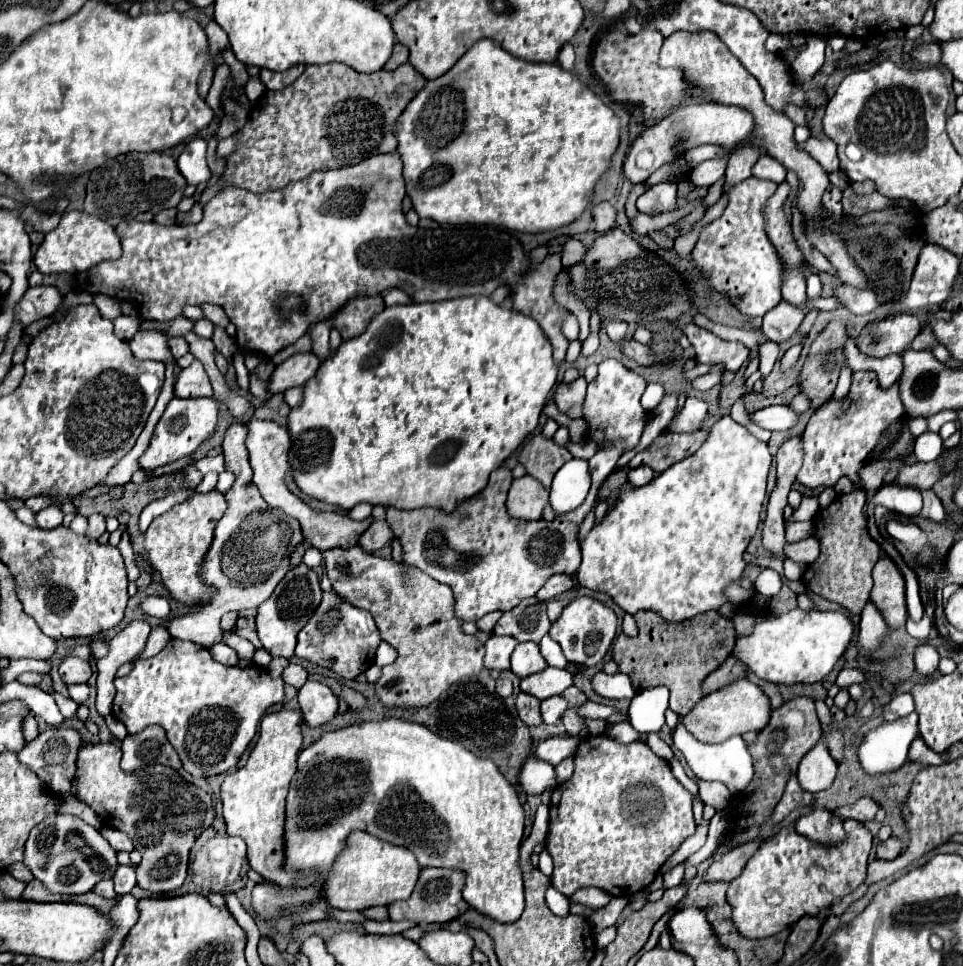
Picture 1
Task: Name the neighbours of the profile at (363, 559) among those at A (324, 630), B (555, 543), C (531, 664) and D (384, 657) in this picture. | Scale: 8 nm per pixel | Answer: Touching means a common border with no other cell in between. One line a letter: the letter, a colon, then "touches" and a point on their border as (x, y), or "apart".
A: touches (361, 609)
B: touches (441, 583)
C: apart
D: touches (395, 651)

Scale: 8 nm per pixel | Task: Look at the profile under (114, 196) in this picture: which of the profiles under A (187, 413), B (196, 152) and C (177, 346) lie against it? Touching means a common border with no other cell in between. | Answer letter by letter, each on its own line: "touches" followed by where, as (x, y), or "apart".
A: apart
B: touches (180, 172)
C: apart

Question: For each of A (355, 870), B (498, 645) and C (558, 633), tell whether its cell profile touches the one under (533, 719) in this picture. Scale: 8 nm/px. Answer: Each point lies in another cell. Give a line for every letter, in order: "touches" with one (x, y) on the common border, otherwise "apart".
A: apart
B: apart
C: apart

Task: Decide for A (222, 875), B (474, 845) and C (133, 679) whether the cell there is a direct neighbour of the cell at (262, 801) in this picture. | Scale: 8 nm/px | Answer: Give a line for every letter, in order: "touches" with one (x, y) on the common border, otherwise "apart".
A: touches (240, 838)
B: touches (284, 820)
C: touches (260, 723)

